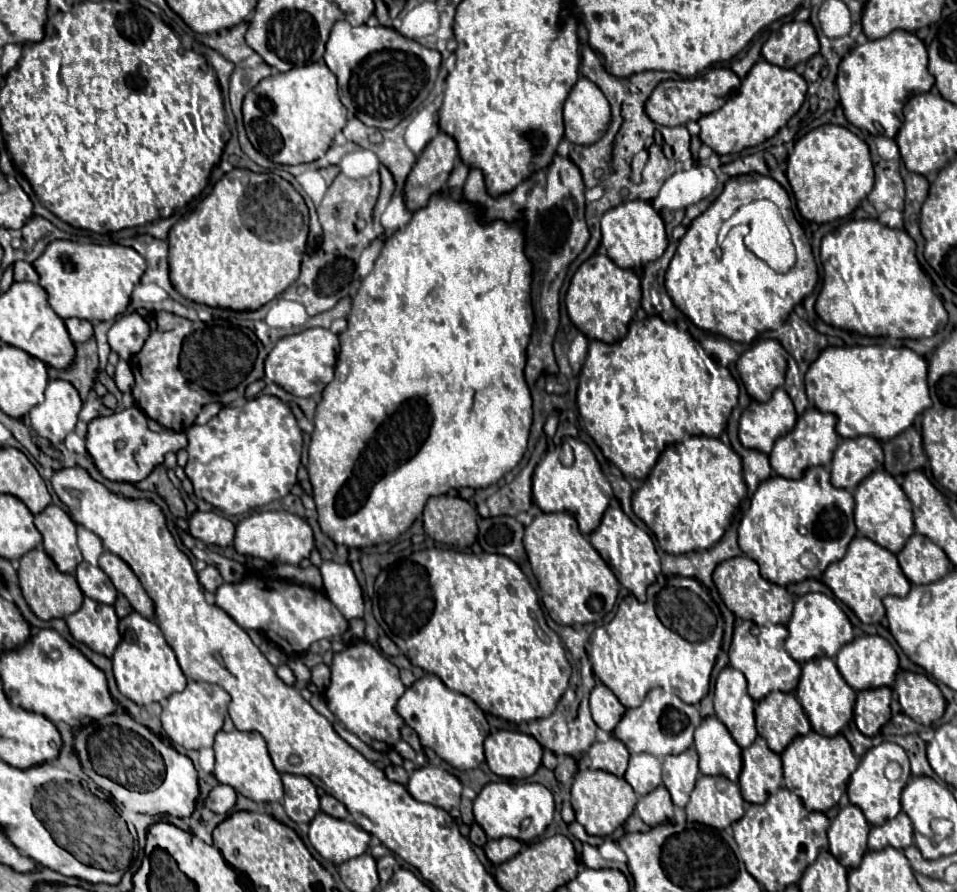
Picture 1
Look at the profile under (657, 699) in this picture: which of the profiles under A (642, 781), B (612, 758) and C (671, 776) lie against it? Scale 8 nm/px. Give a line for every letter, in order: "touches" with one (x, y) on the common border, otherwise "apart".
A: touches (646, 753)
B: touches (619, 739)
C: touches (676, 753)

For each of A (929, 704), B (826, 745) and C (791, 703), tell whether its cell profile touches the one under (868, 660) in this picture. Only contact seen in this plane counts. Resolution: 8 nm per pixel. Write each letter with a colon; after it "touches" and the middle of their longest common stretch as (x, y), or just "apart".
A: touches (895, 677)
B: apart
C: apart

